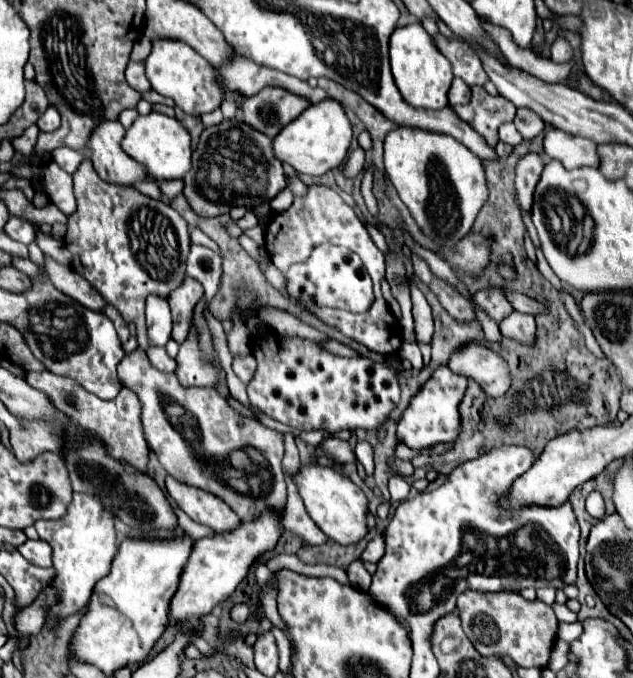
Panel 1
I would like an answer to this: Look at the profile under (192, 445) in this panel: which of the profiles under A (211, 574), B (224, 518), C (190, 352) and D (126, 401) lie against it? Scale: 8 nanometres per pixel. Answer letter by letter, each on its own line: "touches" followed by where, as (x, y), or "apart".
A: touches (262, 514)
B: touches (208, 491)
C: touches (190, 386)
D: touches (140, 412)

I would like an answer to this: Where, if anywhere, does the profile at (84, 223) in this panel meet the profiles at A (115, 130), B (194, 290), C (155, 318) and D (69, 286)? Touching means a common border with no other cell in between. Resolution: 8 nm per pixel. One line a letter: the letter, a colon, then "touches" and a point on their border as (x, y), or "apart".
A: touches (103, 179)
B: touches (177, 287)
C: touches (145, 313)
D: touches (88, 283)

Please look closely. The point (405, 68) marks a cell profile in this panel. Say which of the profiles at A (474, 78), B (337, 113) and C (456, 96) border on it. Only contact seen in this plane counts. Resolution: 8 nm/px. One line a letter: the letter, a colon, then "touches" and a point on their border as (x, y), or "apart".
A: touches (445, 56)
B: apart
C: touches (448, 90)

